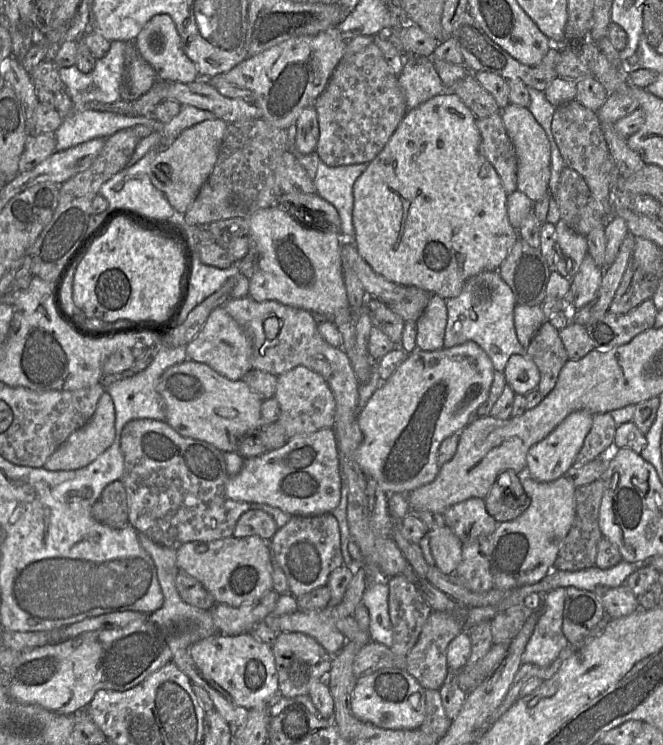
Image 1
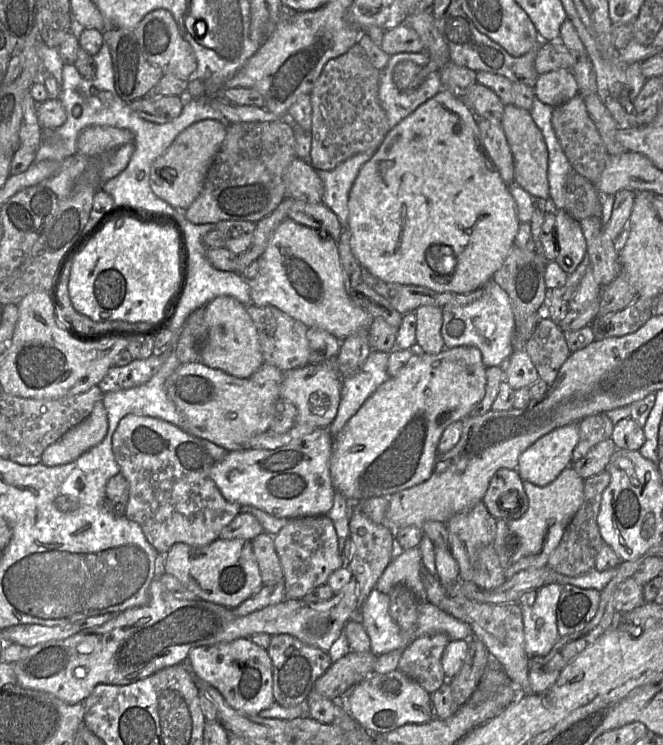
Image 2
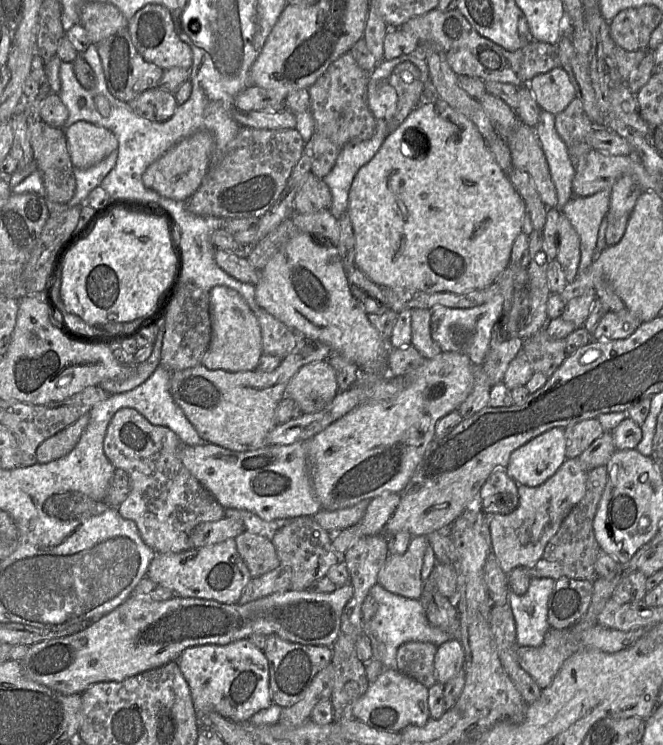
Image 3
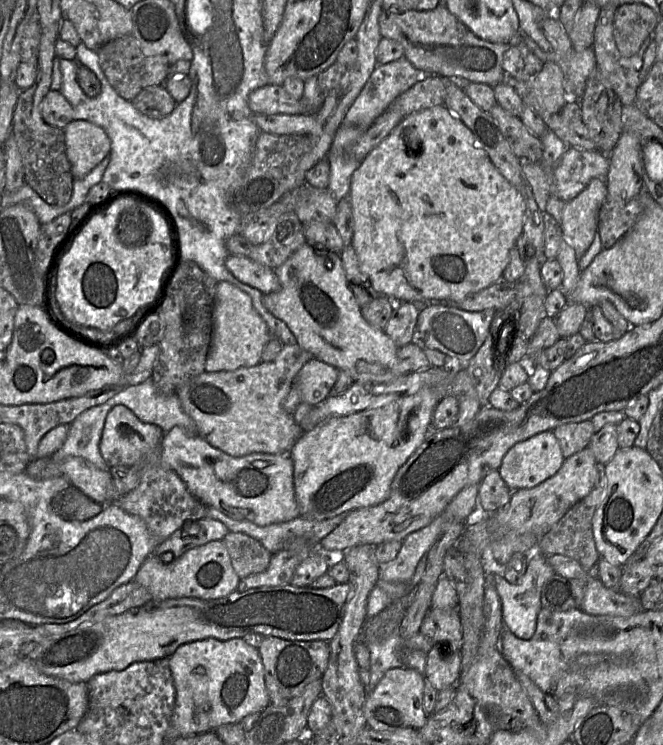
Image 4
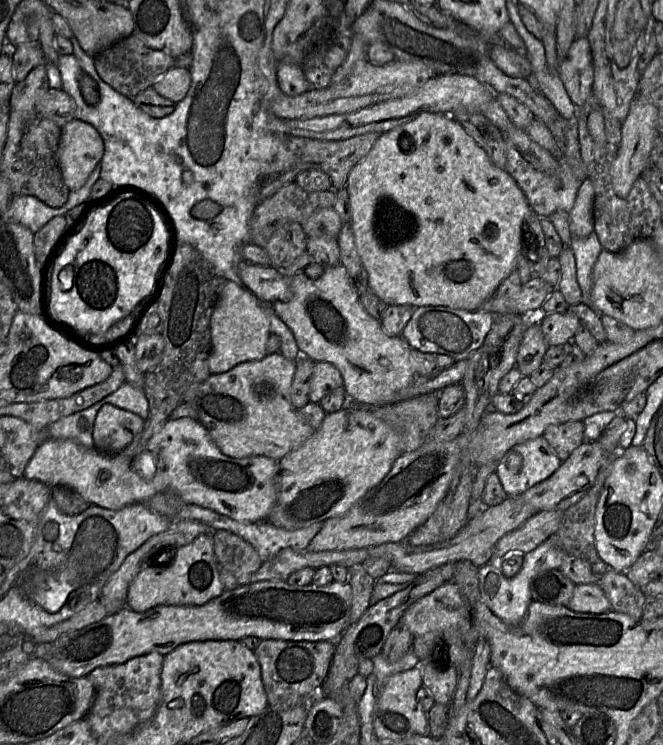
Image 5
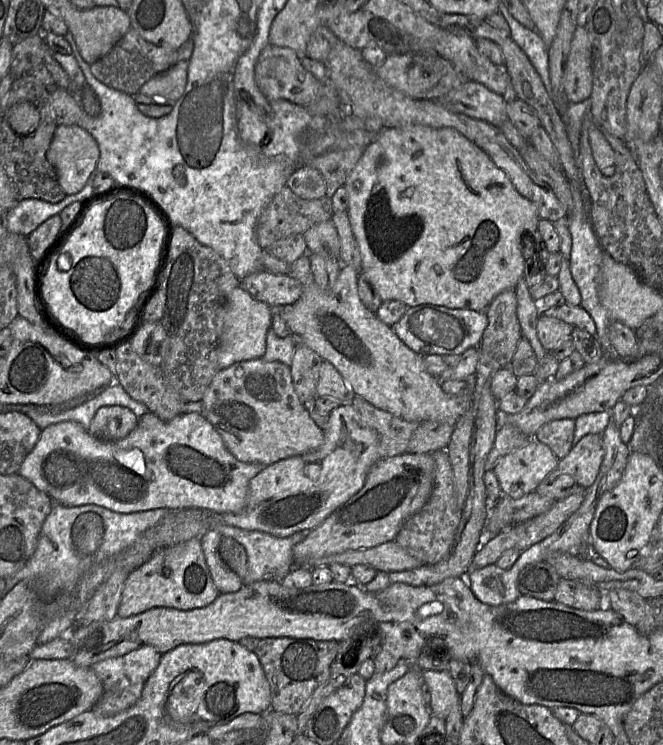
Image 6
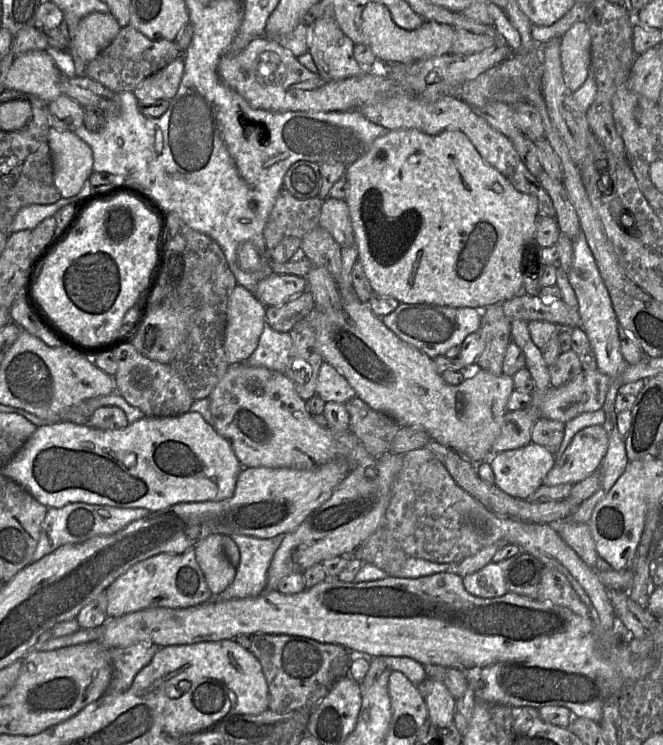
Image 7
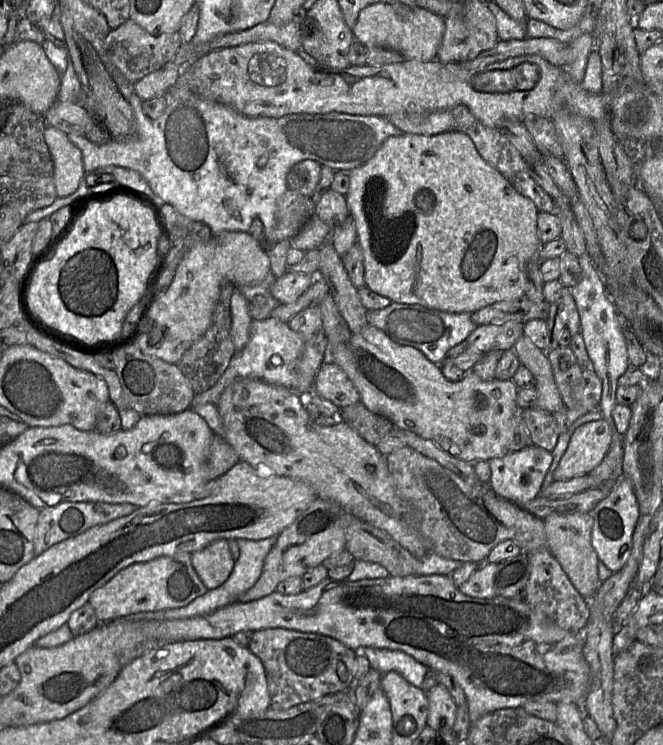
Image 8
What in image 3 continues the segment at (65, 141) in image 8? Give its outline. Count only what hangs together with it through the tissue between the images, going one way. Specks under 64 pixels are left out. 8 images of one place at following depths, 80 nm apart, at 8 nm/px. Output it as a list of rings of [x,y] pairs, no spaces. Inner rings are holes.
[[[78,121],[64,130],[73,166],[87,169],[118,148],[118,139],[110,130],[86,121]]]

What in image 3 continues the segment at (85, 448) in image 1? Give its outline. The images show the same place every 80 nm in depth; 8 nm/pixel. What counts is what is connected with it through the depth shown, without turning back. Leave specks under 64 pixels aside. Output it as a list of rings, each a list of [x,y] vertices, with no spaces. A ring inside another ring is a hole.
[[[85,414],[72,425],[43,441],[36,451],[37,463],[46,464],[69,454],[77,445],[88,423],[89,415]]]

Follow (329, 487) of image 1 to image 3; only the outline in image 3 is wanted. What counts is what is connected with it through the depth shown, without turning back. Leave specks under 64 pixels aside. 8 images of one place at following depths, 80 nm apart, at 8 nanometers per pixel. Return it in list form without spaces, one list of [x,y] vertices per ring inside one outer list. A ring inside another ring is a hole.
[[[306,442],[267,445],[245,452],[209,443],[183,445],[179,457],[185,468],[225,509],[247,510],[266,521],[312,516],[322,509],[311,483]]]

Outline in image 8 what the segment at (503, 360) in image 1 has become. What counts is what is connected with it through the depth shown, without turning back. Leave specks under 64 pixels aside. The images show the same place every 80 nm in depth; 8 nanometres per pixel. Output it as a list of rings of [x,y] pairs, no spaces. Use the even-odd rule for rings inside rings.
[[[395,302],[381,310],[367,311],[366,318],[369,325],[383,331],[395,343],[414,347],[439,365],[447,357],[448,350],[466,340],[477,327],[471,320],[471,313],[446,313],[419,304]]]

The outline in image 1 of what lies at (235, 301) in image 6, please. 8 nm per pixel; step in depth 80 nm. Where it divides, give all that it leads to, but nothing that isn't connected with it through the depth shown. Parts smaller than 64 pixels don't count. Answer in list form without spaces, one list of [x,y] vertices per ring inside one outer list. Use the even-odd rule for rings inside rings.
[[[219,306],[208,316],[197,336],[186,345],[188,359],[208,365],[229,380],[237,381],[252,370],[253,348],[244,329]]]

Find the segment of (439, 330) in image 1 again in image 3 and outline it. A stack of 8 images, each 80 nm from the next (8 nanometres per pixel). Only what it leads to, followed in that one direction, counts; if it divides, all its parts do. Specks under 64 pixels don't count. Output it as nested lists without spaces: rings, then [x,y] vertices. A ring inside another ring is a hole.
[[[413,308],[411,311],[411,345],[427,359],[439,355],[442,350],[431,337],[431,311],[425,308]]]

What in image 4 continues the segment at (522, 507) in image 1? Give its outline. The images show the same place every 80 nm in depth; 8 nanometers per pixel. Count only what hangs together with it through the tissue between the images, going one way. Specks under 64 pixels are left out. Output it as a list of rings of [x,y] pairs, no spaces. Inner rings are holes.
[[[497,469],[488,473],[481,481],[478,495],[480,510],[484,513],[494,513],[509,503],[512,491]]]

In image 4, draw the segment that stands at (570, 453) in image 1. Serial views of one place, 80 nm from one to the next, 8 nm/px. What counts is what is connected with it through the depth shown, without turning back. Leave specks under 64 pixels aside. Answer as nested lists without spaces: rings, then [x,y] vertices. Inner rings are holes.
[[[549,430],[511,447],[503,457],[498,472],[511,491],[533,488],[552,477],[561,468],[564,460],[559,442],[553,431]]]

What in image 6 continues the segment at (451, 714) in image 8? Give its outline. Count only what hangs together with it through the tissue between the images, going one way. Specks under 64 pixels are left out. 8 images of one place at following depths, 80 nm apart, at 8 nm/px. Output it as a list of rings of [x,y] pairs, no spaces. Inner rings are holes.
[[[424,670],[422,676],[431,691],[429,704],[431,714],[446,720],[453,706],[460,701],[460,694],[456,690],[450,673]]]

